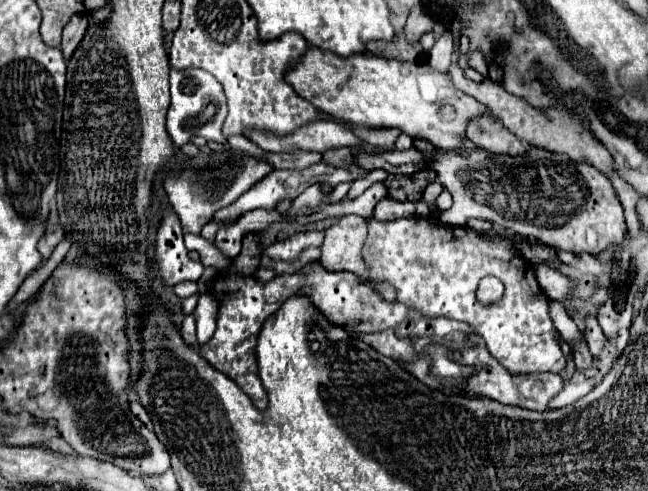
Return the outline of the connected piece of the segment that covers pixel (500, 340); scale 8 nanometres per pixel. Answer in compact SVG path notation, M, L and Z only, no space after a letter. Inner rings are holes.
M408 216L390 222L368 222L368 236L362 246L362 260L366 264L368 276L372 282L386 282L396 290L396 302L406 308L414 308L414 312L424 318L450 318L470 324L472 332L466 334L466 342L476 346L476 336L486 342L488 352L504 366L510 374L534 374L534 372L562 372L566 368L566 358L560 350L558 330L550 318L550 300L540 290L536 272L528 260L524 260L518 252L518 242L530 240L526 236L518 236L508 232L506 228L494 228L494 234L478 234L466 226L448 226L440 224L436 216ZM484 276L496 276L506 280L504 300L482 306L476 302L474 292L478 282Z

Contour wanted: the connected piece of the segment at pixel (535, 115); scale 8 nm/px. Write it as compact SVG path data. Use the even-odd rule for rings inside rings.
M452 64L450 68L450 76L452 76L452 82L456 88L460 88L462 92L474 96L478 102L486 104L490 108L490 112L494 112L494 116L514 134L518 136L524 144L528 146L538 146L538 148L544 148L544 150L550 150L554 154L566 154L570 160L574 162L588 162L590 166L598 168L600 172L604 172L606 178L616 178L620 176L614 168L614 160L610 156L610 152L592 136L590 130L586 130L582 124L578 124L576 120L572 120L570 116L566 116L564 108L558 106L554 110L546 110L546 112L540 112L532 106L528 106L524 100L508 94L500 84L494 84L492 80L484 80L480 84L468 80L462 72L462 68L458 64Z

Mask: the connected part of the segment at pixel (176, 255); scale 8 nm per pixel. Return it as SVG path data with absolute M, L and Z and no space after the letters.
M170 212L158 228L156 260L162 280L170 286L182 280L198 280L202 276L204 266L188 258L188 250L182 240L182 226L174 212Z

